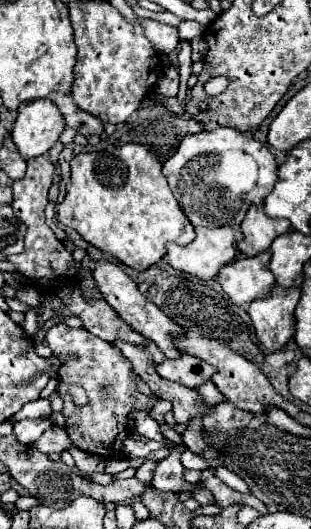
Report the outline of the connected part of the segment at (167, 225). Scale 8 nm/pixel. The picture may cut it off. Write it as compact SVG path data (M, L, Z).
M126 143L122 147L116 147L112 153L84 151L70 161L70 167L70 185L64 201L58 205L58 221L64 227L76 229L88 243L114 255L120 263L144 271L158 259L162 259L162 255L166 253L166 243L188 245L194 239L194 227L172 195L170 185L162 175L162 163L148 147L140 143Z

